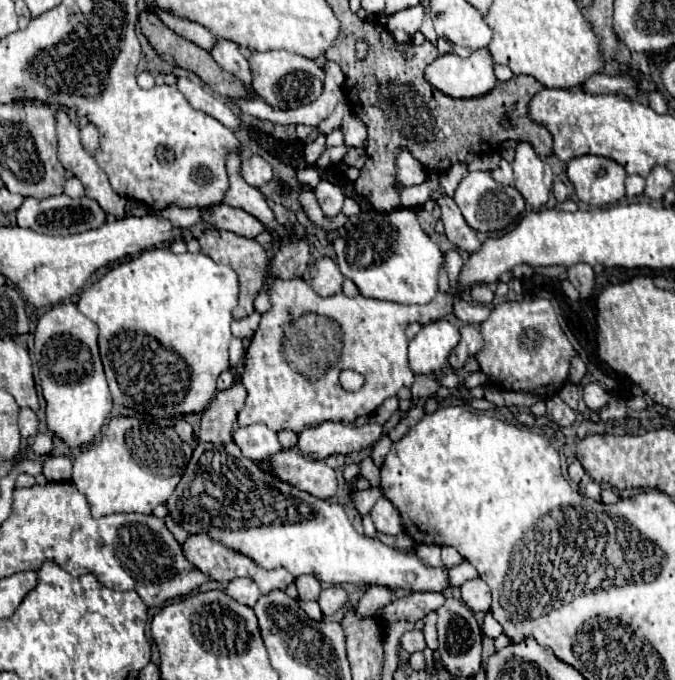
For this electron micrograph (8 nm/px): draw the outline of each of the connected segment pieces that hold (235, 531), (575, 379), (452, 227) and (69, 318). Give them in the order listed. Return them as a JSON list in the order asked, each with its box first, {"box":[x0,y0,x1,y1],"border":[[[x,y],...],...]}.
[{"box":[167,442,447,592],"border":[[[199,442],[181,482],[167,500],[167,510],[187,534],[205,532],[211,540],[251,558],[267,570],[281,566],[293,576],[313,574],[317,580],[329,584],[379,584],[391,590],[407,588],[413,592],[443,592],[447,588],[443,568],[425,566],[415,556],[415,550],[403,554],[381,540],[357,534],[343,506],[279,482],[263,472],[257,462],[247,460],[235,442]]]},{"box":[569,356,585,384],"border":[[[577,356],[573,362],[571,362],[571,370],[569,370],[569,382],[571,384],[581,384],[581,380],[583,380],[583,376],[585,376],[585,364],[583,364],[583,360]]]},{"box":[437,198,481,254],"border":[[[441,198],[437,204],[441,206],[441,220],[445,224],[445,236],[451,240],[451,244],[467,254],[477,252],[481,248],[481,240],[475,234],[475,230],[467,226],[453,198]]]},{"box":[35,302,111,448],"border":[[[73,302],[57,304],[47,310],[35,330],[35,360],[39,364],[41,388],[47,402],[47,426],[71,448],[89,444],[111,412],[111,394],[107,388],[99,346],[99,328],[83,316]]]}]

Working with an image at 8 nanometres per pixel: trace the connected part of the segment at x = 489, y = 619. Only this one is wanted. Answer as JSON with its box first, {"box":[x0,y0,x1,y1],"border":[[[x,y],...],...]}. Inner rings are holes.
{"box":[483,612,503,640],"border":[[[487,612],[487,616],[485,616],[485,622],[483,622],[483,634],[489,636],[489,638],[493,638],[493,640],[495,640],[497,636],[503,634],[501,624],[491,616],[491,612]]]}

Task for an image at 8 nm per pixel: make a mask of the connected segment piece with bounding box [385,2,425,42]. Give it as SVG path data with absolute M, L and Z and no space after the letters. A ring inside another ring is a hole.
M421 2L419 6L415 8L409 8L409 10L403 10L403 12L397 12L397 14L391 14L389 20L387 20L387 30L391 32L391 36L395 36L395 40L399 42L411 42L415 32L419 32L421 28L421 20L423 20L423 8L425 2Z

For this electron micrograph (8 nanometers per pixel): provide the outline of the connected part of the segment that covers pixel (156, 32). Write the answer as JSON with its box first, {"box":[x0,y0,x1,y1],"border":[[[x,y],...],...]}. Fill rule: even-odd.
{"box":[139,10,247,100],"border":[[[151,10],[139,14],[139,24],[141,24],[141,32],[147,36],[147,40],[151,42],[151,46],[155,48],[155,52],[163,60],[167,60],[173,66],[179,66],[179,68],[185,68],[185,70],[195,72],[213,92],[221,94],[223,98],[231,98],[231,100],[235,100],[235,98],[247,98],[247,88],[243,88],[243,82],[241,80],[235,80],[235,76],[231,76],[229,72],[221,70],[219,64],[211,58],[211,54],[207,50],[199,48],[197,44],[193,44],[193,42],[177,36],[173,30],[169,30]]]}

